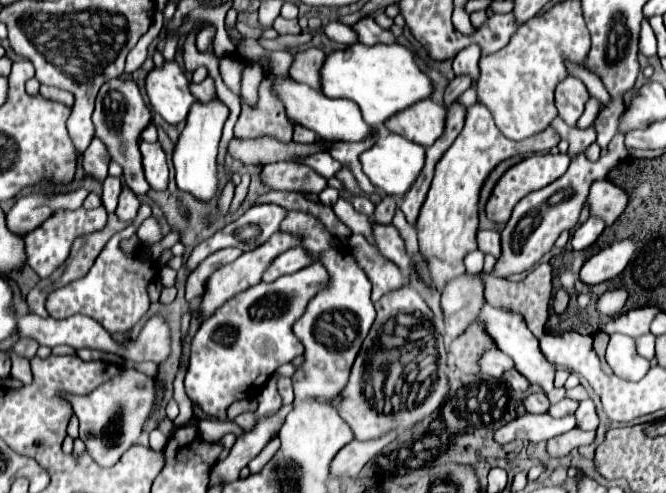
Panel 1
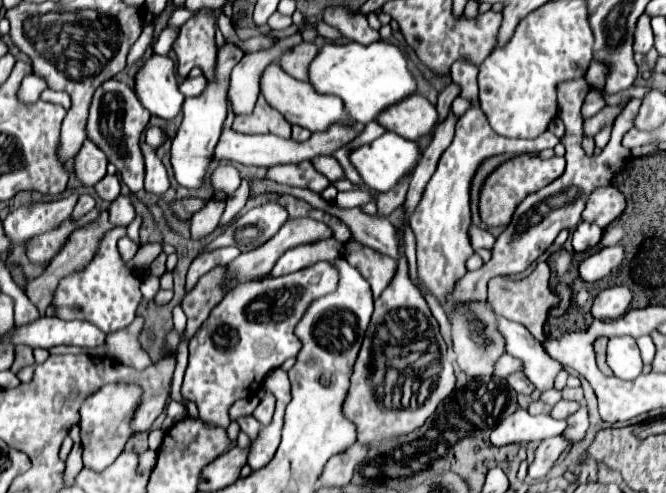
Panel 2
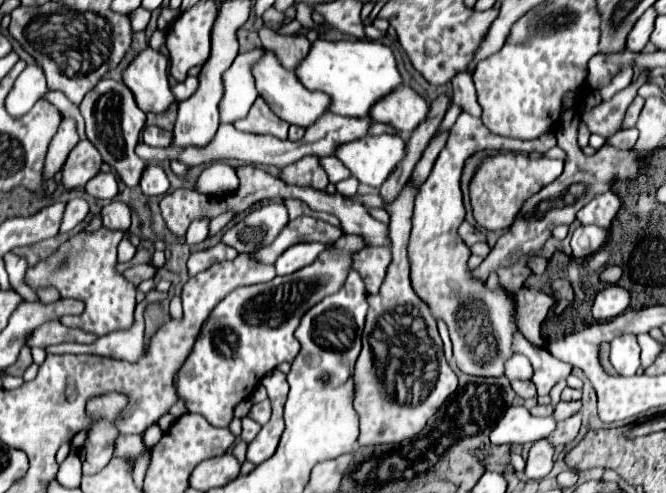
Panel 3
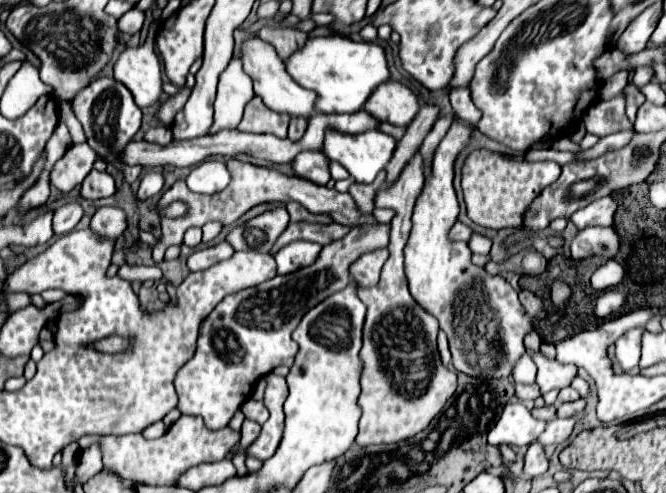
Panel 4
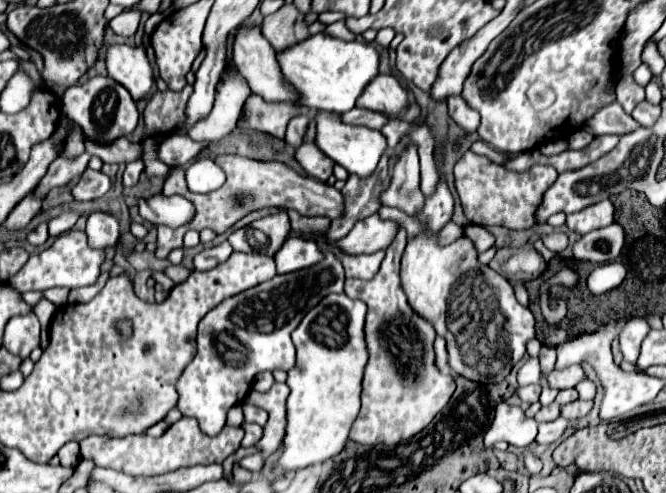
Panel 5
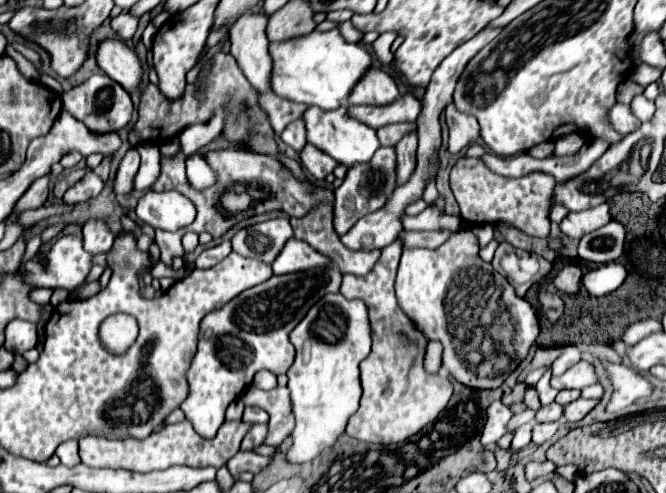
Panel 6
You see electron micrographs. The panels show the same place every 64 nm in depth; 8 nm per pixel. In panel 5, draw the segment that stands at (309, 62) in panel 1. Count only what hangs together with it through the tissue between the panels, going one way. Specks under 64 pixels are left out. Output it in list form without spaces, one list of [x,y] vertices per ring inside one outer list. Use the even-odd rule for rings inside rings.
[[[284,4],[278,12],[264,18],[262,34],[268,38],[274,50],[284,50],[310,36],[304,16],[306,14],[300,12],[294,4]]]

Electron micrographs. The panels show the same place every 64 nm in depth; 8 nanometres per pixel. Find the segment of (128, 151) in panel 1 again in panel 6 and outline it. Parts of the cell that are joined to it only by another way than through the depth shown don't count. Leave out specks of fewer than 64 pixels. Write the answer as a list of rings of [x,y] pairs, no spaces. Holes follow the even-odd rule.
[[[96,74],[84,84],[64,92],[62,104],[64,110],[68,110],[76,120],[84,122],[92,132],[114,132],[118,128],[126,128],[132,122],[132,112],[134,112],[128,92],[124,92],[124,88],[106,74]]]

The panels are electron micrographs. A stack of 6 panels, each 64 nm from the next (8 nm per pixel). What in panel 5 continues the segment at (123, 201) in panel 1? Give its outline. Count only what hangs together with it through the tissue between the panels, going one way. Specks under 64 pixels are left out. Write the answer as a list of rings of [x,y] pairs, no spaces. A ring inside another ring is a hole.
[[[94,212],[88,216],[86,222],[86,236],[88,246],[96,250],[104,250],[116,244],[120,232],[118,232],[118,220],[112,214],[106,212]]]

